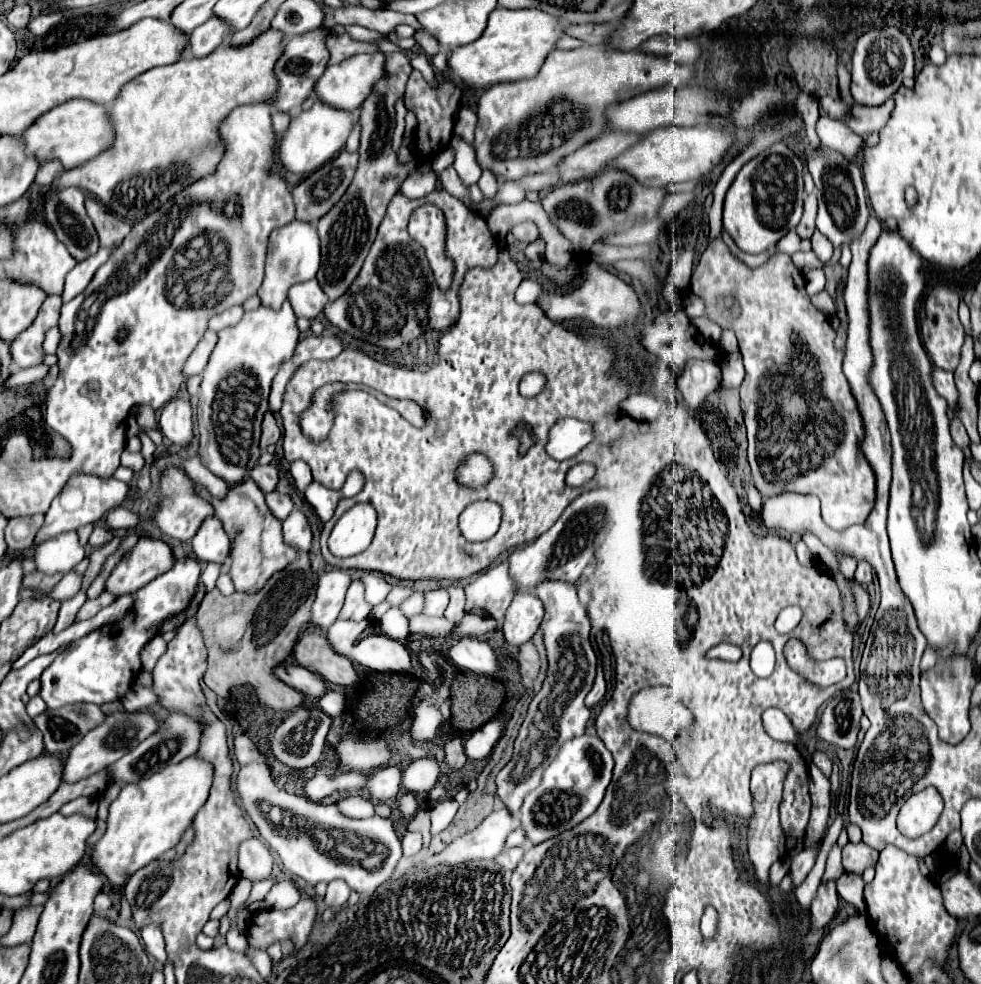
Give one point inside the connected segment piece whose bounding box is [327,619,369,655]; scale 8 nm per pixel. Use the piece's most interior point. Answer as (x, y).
(343, 634)

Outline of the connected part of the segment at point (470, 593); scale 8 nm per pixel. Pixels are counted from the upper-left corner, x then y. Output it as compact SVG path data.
M497 563L479 573L467 587L465 615L483 617L483 621L503 621L507 607L517 595L517 583L507 571L507 563Z

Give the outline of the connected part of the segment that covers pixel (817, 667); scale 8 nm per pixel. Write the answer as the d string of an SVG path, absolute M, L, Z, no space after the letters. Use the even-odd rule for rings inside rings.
M795 637L785 645L785 659L795 673L817 687L829 687L844 679L847 674L845 662L837 662L837 659L815 661L807 655L805 645Z

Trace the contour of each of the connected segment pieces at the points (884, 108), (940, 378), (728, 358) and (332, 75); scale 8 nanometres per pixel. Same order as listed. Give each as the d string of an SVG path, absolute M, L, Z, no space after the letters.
M893 97L887 99L883 105L875 105L875 107L855 103L855 105L851 107L849 127L851 127L857 135L861 135L861 137L865 137L865 135L869 135L869 133L879 133L879 131L887 125L889 115L891 115L891 111L893 111L893 105L895 105Z
M933 367L931 371L931 381L933 381L933 387L937 389L937 393L949 403L949 407L953 411L959 409L959 391L955 387L955 381L953 381L953 373L945 373L943 369L937 369Z
M729 353L723 357L721 361L721 369L723 369L723 383L729 389L739 389L745 377L745 369L743 369L743 361L739 353Z
M369 53L369 55L353 55L337 65L329 65L325 75L315 85L317 99L339 107L339 109L357 109L361 103L373 93L373 85L385 77L385 55L383 53Z

